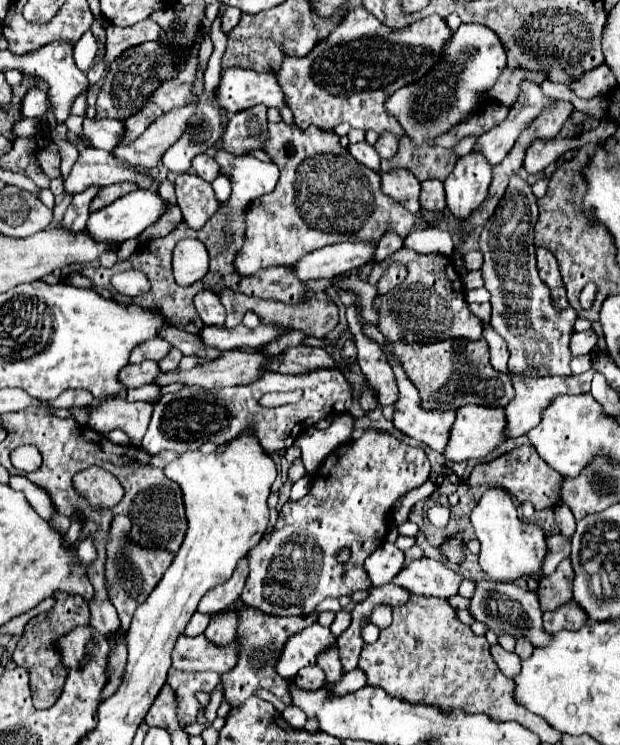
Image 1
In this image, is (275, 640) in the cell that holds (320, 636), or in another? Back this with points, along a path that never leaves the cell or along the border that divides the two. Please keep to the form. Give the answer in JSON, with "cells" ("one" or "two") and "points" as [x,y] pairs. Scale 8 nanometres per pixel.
{"cells":"two","points":[[292,681],[282,677],[276,671],[276,663],[280,661],[281,652],[291,636],[297,635],[297,632],[302,632],[310,625],[317,623]]}

